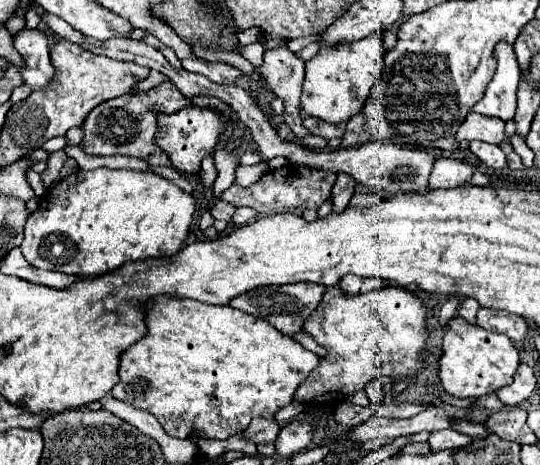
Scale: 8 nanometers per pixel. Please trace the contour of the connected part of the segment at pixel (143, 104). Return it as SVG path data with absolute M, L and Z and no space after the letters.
M165 81L149 91L143 93L131 93L131 95L121 95L109 101L103 101L97 105L85 119L83 123L83 139L81 139L81 149L87 155L131 155L147 161L149 165L163 165L171 167L171 159L167 153L163 153L155 145L155 137L159 131L157 117L159 113L175 113L177 109L185 107L195 107L193 101L189 101L171 81Z

